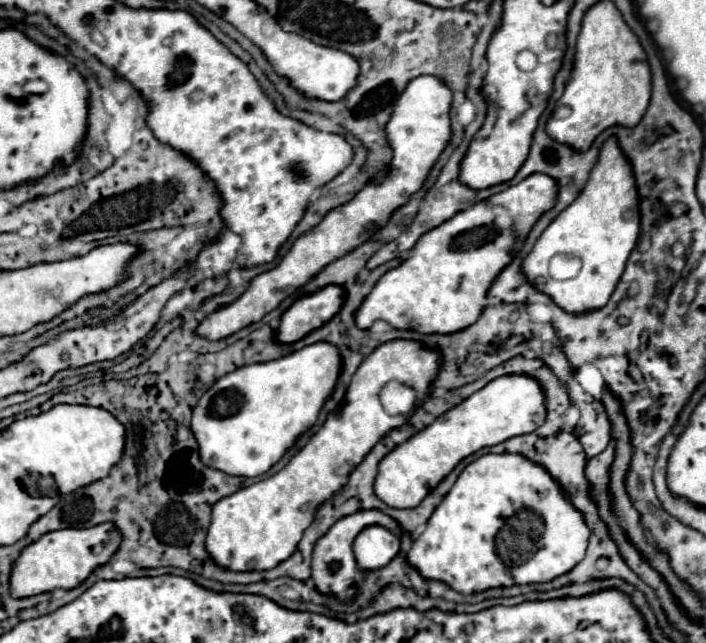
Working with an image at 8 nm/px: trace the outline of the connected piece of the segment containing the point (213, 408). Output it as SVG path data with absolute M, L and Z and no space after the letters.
M316 342L288 356L270 362L248 364L218 378L202 394L202 398L192 410L192 432L198 442L200 460L206 466L222 470L230 476L254 478L268 472L270 466L274 466L280 460L280 456L296 442L296 438L316 422L322 404L334 390L340 366L342 358L338 348L328 342Z

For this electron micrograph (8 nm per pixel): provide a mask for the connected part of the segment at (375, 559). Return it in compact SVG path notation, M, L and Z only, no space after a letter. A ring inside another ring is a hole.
M368 526L356 536L352 550L360 570L380 570L398 556L400 538L382 526Z

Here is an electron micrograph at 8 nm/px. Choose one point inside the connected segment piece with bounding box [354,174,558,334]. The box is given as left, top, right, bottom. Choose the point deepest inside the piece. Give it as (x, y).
(441, 289)

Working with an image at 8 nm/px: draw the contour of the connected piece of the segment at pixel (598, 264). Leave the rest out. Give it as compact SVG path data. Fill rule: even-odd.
M608 138L598 154L598 162L592 168L592 174L588 176L588 186L584 186L584 190L578 194L578 198L564 208L552 222L550 226L542 232L542 236L536 240L532 252L522 260L522 274L524 278L528 278L528 282L532 282L532 286L536 286L536 290L540 290L542 294L548 294L556 306L560 306L564 312L568 314L584 314L588 310L600 310L608 304L622 272L626 266L626 260L632 252L632 248L638 242L640 236L640 212L638 208L638 194L636 194L636 178L632 174L632 168L628 164L628 160L624 158L622 150L618 148L616 138ZM556 254L572 254L576 258L582 260L582 270L576 278L572 280L554 280L548 276L548 262L552 256Z

